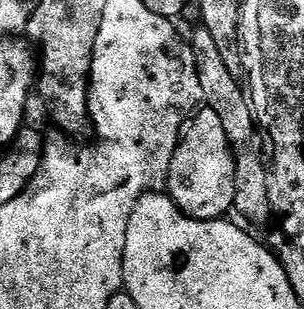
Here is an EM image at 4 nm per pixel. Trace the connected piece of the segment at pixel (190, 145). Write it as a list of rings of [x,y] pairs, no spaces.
[[[201,106],[180,130],[180,139],[170,161],[166,194],[191,219],[222,219],[234,208],[234,157],[226,129],[214,109]]]

